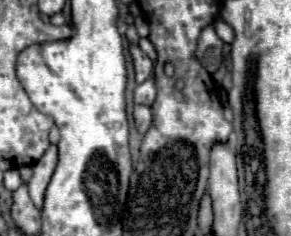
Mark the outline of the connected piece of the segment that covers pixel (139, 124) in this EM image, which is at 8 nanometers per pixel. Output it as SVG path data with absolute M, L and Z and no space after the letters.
M134 106L134 122L140 134L146 134L152 126L152 112L148 106Z

